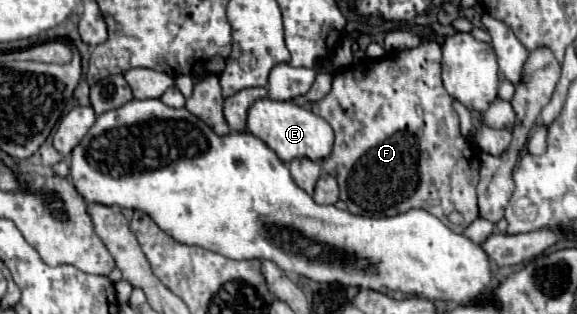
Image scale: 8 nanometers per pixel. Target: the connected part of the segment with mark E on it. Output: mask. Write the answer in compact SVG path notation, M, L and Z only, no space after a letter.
M258 99L248 111L248 131L258 139L266 141L270 149L284 161L290 163L292 159L306 157L310 161L324 161L334 145L334 131L332 127L312 113L306 107L298 107L294 101L274 101L274 99Z

